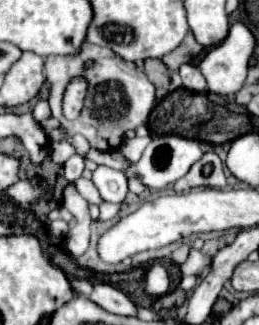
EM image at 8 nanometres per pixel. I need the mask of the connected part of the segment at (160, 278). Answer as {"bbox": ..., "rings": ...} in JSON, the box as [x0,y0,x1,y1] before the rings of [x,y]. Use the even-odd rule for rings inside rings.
{"bbox":[145,264,169,298],"rings":[[[151,264],[145,274],[145,294],[161,298],[169,292],[169,272],[161,264]]]}

